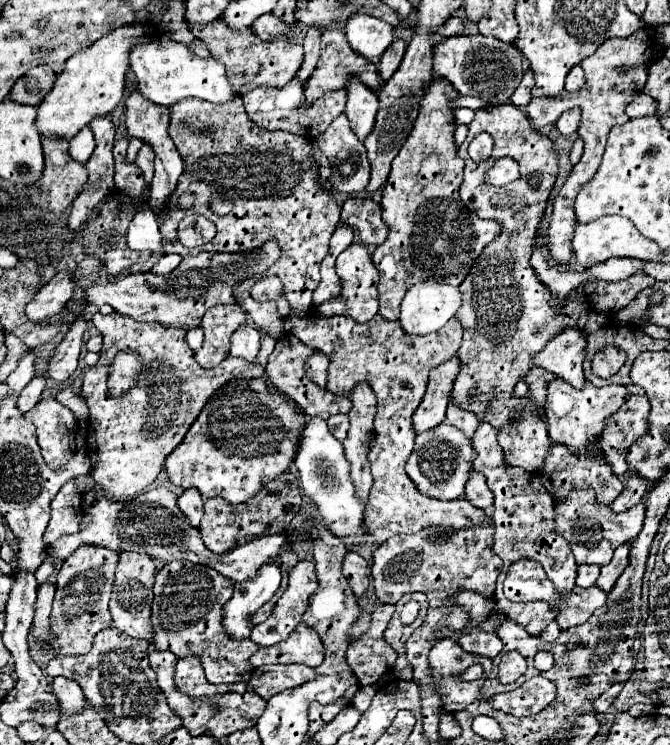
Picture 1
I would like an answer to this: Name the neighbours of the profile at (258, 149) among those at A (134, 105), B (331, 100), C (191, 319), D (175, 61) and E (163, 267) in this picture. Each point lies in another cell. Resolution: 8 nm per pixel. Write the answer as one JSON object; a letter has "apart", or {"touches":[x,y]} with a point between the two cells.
{"A":{"touches":[181,159]},"B":{"touches":[280,130]},"C":{"touches":[243,251]},"D":{"touches":[204,100]},"E":{"touches":[173,252]}}

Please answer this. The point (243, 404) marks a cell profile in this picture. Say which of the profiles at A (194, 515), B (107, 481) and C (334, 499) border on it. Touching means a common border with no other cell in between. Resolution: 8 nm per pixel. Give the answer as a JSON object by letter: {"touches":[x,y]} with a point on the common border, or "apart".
{"A":{"touches":[197,489]},"B":{"touches":[203,407]},"C":{"touches":[299,442]}}

